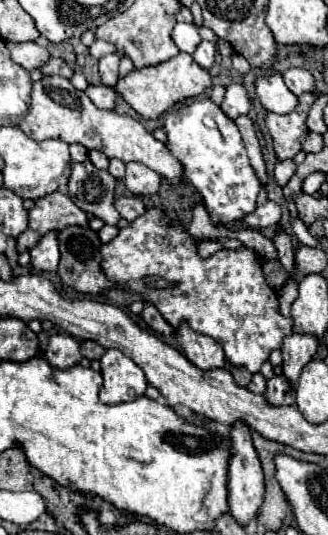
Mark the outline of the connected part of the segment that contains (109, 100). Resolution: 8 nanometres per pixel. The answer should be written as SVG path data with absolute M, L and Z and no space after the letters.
M88 86L86 94L102 110L114 110L116 106L116 92L108 86Z

